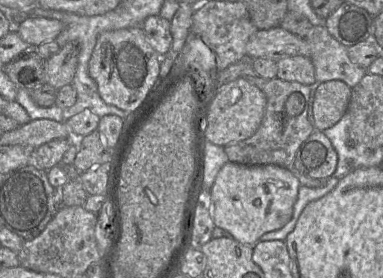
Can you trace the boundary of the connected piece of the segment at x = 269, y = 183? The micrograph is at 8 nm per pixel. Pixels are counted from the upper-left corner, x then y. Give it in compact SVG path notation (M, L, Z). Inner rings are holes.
M228 161L216 175L210 190L214 224L228 231L238 242L254 246L263 234L282 228L291 219L300 186L299 180L285 167L241 165Z

